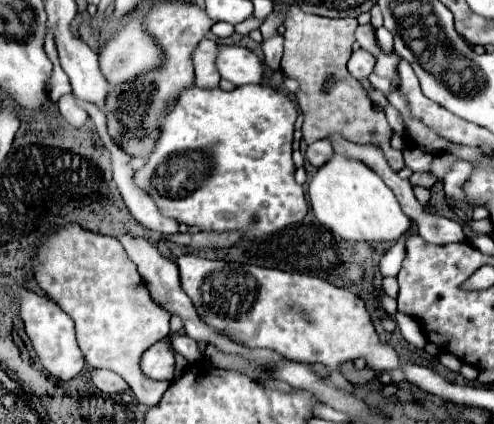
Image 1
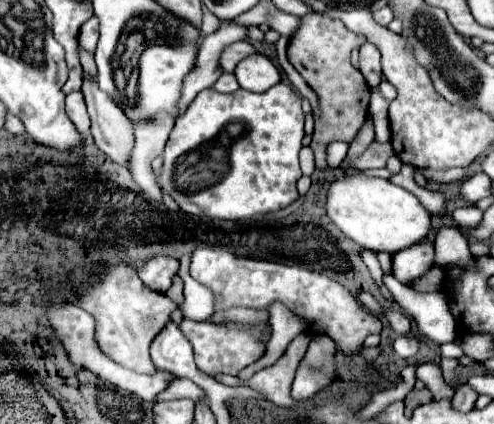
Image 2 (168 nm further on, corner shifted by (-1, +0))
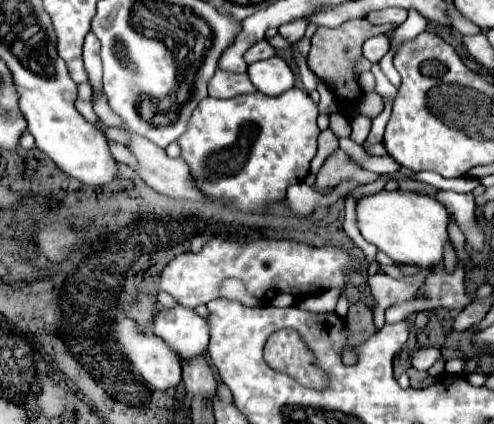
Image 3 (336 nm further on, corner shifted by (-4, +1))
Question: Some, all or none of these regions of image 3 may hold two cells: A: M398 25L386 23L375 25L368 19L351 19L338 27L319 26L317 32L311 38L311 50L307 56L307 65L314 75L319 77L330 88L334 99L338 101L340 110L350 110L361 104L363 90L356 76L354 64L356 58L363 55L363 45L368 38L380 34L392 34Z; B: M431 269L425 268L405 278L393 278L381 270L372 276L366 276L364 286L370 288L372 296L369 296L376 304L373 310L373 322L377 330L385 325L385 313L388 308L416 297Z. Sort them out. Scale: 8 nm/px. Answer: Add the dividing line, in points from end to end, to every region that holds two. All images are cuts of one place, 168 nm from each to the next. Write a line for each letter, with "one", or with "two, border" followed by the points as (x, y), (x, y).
A: one
B: one

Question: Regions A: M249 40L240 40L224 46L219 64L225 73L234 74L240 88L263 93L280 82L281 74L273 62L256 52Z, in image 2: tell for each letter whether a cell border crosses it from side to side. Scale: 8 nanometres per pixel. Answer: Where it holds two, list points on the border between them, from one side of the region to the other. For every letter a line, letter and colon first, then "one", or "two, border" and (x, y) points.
A: two, border (256, 52), (245, 56), (234, 67), (234, 73)

